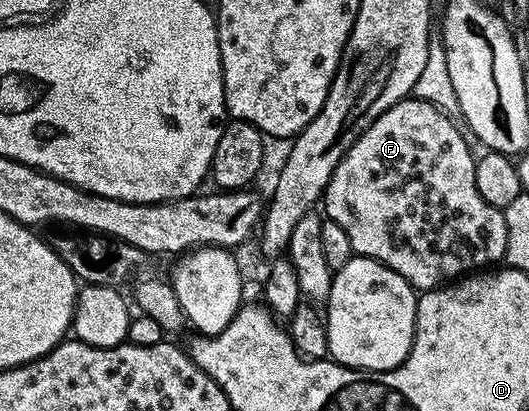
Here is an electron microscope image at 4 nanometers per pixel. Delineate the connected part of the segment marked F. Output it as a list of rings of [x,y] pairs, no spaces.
[[[414,95],[405,97],[393,107],[386,109],[360,133],[363,134],[352,145],[350,142],[346,146],[343,158],[337,163],[337,167],[327,184],[327,189],[321,198],[321,209],[326,220],[337,223],[337,227],[341,227],[341,231],[345,231],[345,235],[349,235],[352,254],[360,257],[372,257],[373,260],[388,265],[393,271],[397,271],[397,275],[404,277],[411,284],[411,288],[416,291],[437,289],[440,285],[450,283],[464,275],[486,270],[506,258],[509,234],[507,234],[507,221],[503,218],[506,217],[504,210],[493,207],[489,203],[485,203],[485,199],[481,199],[481,191],[477,191],[477,179],[475,178],[476,162],[470,154],[469,147],[461,137],[458,124],[442,109]]]

